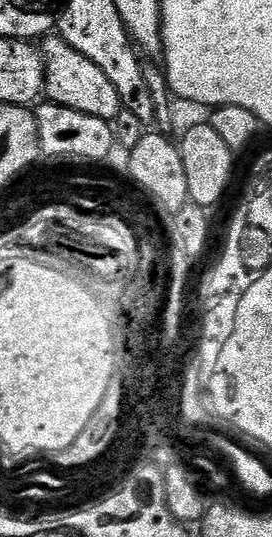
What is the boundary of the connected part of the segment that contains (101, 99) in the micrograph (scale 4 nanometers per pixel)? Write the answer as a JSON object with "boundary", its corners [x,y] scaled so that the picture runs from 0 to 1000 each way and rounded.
{"boundary":[[[184,65],[151,78],[154,104],[169,108],[165,179],[202,196],[232,196],[265,207],[294,207],[309,214],[338,214],[353,222],[415,227],[452,209],[441,177],[426,177],[426,162],[397,149],[397,140],[338,117],[338,110],[309,110],[294,95],[243,82],[224,67]]]}

